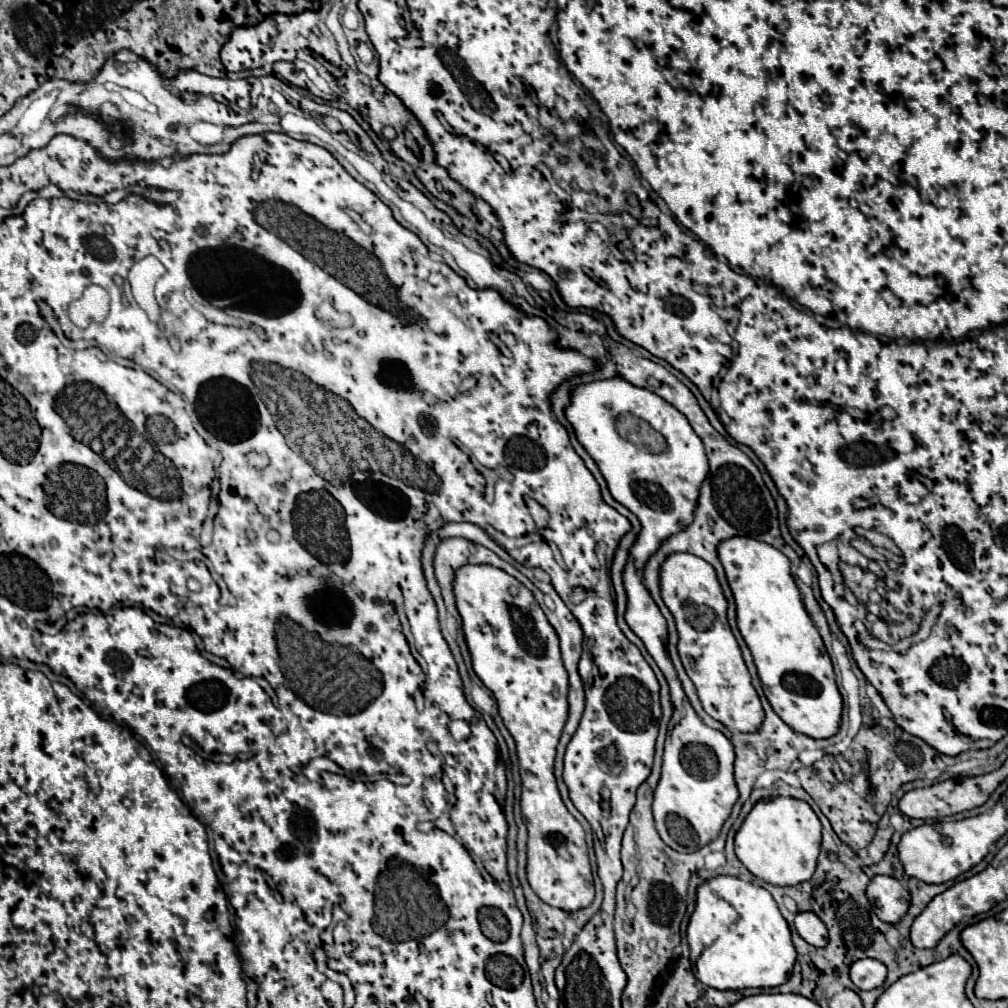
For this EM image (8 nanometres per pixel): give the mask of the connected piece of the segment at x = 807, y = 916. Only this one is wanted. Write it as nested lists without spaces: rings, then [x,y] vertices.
[[[799,911],[795,915],[795,929],[807,943],[811,943],[815,947],[827,945],[827,927],[823,925],[823,921],[815,913]]]

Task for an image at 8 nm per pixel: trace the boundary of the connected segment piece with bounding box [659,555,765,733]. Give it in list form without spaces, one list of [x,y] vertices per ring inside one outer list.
[[[669,555],[659,567],[661,599],[675,617],[679,633],[677,651],[685,673],[693,681],[703,709],[731,731],[751,733],[763,721],[763,707],[751,685],[741,649],[727,625],[727,601],[715,569],[697,555]]]

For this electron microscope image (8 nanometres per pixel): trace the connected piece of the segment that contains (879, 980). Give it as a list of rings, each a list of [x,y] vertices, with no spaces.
[[[859,959],[851,965],[851,981],[857,989],[875,989],[883,985],[887,977],[887,967],[877,959]]]

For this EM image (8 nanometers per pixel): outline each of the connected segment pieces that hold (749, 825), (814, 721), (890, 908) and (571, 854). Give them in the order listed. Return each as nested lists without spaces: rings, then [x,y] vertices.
[[[793,797],[761,799],[753,805],[735,835],[735,855],[761,881],[799,885],[815,873],[821,847],[821,821],[809,803]]]
[[[731,537],[717,547],[737,607],[737,627],[753,655],[765,697],[775,713],[795,731],[813,739],[831,737],[841,723],[843,699],[825,645],[809,619],[791,577],[789,559],[769,543]]]
[[[875,875],[867,885],[867,899],[873,913],[885,923],[897,923],[909,909],[909,891],[899,879]]]
[[[467,565],[455,571],[455,605],[463,621],[463,635],[471,653],[473,671],[483,685],[495,695],[499,715],[515,739],[519,773],[521,773],[521,813],[527,825],[527,879],[531,889],[551,907],[563,911],[577,911],[587,907],[593,897],[593,877],[587,857],[585,831],[579,821],[567,811],[561,801],[555,777],[555,747],[559,743],[563,725],[567,721],[567,671],[561,661],[559,637],[549,625],[543,609],[537,605],[533,593],[515,577],[491,565]]]

